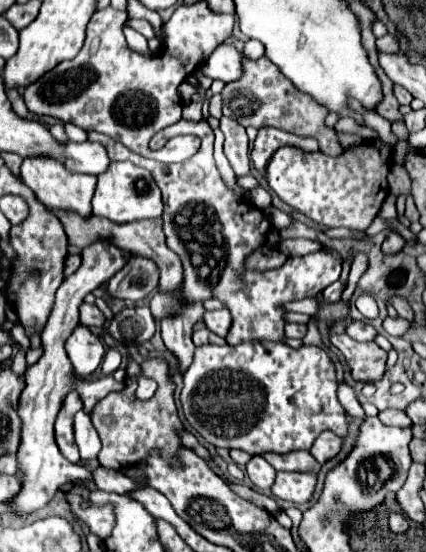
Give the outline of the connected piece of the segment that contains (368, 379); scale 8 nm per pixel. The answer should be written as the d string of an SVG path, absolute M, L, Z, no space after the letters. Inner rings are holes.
M331 335L331 343L343 353L351 377L359 383L377 383L385 375L387 351L377 343L357 343L349 335Z

